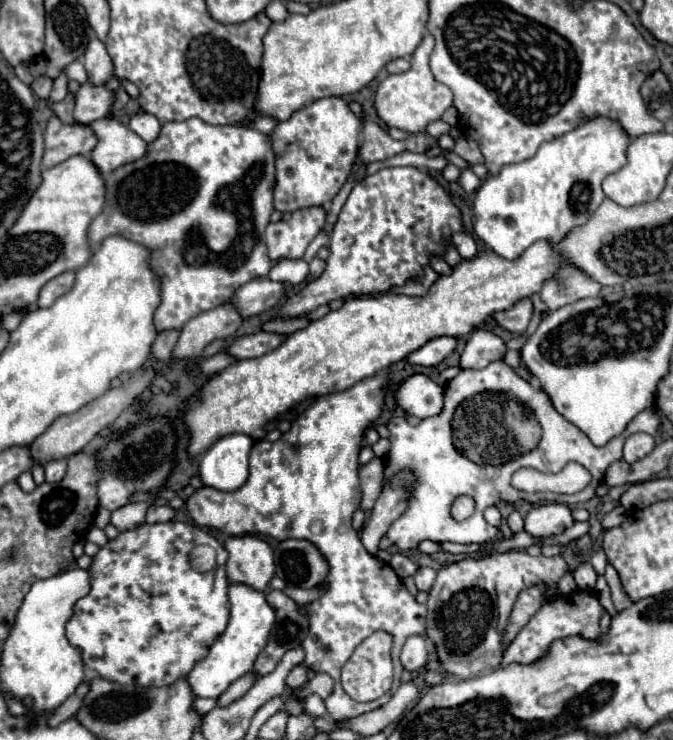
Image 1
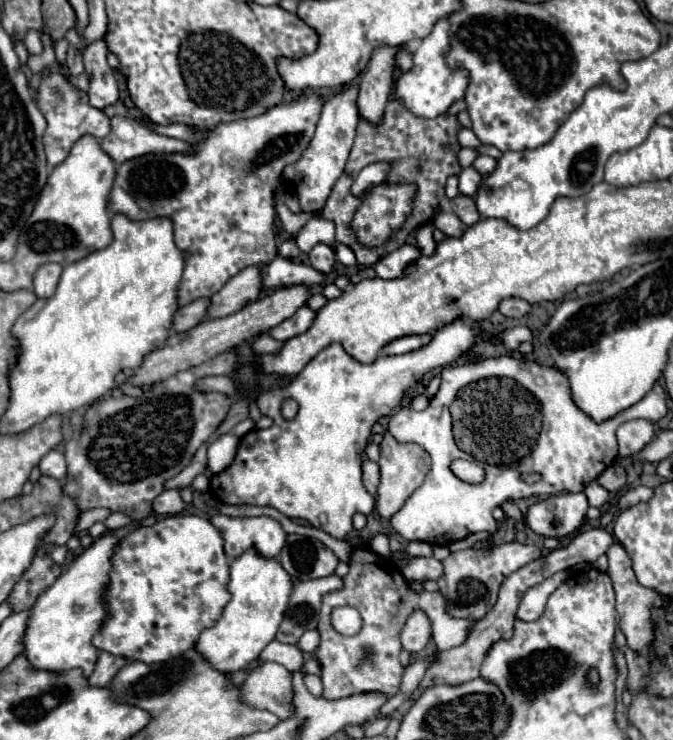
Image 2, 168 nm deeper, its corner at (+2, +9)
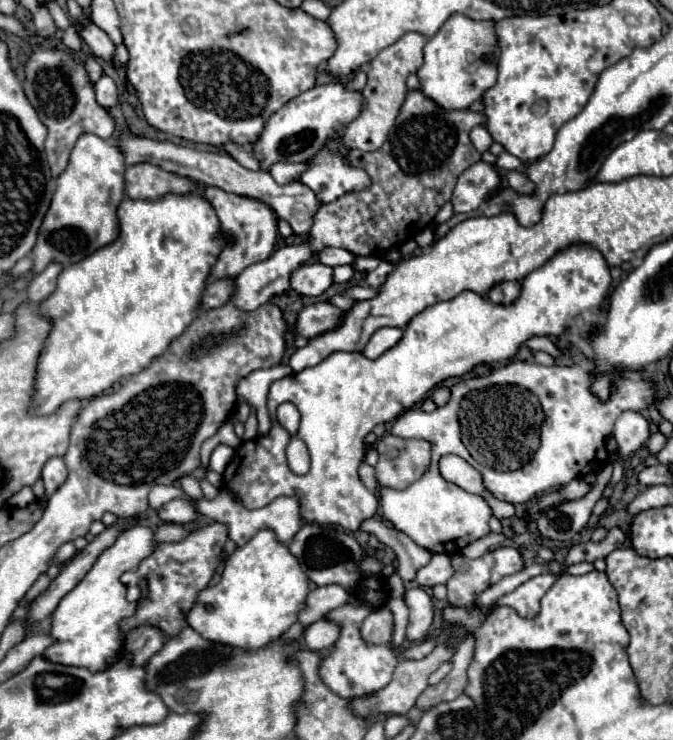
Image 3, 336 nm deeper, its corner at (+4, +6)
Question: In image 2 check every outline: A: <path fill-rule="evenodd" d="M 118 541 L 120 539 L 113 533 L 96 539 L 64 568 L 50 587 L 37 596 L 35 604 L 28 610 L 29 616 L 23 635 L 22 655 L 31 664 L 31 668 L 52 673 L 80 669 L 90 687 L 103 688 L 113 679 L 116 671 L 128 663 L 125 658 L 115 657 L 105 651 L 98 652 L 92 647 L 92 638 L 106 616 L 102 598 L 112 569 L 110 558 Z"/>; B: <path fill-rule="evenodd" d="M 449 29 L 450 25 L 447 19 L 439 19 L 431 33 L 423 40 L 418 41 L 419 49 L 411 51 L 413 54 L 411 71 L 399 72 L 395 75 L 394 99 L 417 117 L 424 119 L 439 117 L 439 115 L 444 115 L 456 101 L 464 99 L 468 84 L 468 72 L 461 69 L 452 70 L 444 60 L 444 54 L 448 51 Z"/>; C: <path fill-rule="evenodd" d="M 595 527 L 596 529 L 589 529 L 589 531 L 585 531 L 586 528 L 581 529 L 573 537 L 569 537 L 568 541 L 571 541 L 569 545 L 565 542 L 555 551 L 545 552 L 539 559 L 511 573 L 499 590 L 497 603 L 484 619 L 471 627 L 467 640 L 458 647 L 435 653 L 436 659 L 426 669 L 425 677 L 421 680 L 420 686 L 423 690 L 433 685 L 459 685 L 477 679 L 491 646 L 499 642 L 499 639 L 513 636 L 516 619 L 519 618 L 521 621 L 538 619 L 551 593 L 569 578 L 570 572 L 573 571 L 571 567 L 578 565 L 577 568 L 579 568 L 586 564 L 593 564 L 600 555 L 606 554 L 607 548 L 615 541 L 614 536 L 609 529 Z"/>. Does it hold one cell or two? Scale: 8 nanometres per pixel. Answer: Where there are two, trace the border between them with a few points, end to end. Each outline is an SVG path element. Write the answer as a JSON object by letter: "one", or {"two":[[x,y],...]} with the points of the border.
{"A":{"two":[[98,652],[91,674],[86,678]]},"B":"one","C":{"two":[[569,572],[566,569],[556,571],[535,584],[520,599],[516,612],[518,617]]}}

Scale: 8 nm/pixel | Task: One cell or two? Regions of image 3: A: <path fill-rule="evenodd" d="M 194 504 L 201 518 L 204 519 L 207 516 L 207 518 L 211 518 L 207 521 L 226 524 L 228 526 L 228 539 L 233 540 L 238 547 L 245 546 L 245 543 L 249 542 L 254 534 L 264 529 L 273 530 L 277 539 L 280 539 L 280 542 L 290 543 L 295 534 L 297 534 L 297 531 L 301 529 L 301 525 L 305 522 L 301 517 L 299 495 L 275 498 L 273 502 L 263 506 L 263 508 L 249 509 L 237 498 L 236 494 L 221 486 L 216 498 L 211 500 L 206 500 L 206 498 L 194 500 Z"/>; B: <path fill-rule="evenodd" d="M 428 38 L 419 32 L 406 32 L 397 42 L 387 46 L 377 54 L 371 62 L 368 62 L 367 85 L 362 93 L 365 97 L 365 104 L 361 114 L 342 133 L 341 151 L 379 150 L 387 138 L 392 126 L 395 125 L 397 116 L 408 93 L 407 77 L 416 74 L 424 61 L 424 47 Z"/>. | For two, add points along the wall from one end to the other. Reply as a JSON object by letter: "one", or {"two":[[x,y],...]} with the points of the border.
{"A":"one","B":"one"}

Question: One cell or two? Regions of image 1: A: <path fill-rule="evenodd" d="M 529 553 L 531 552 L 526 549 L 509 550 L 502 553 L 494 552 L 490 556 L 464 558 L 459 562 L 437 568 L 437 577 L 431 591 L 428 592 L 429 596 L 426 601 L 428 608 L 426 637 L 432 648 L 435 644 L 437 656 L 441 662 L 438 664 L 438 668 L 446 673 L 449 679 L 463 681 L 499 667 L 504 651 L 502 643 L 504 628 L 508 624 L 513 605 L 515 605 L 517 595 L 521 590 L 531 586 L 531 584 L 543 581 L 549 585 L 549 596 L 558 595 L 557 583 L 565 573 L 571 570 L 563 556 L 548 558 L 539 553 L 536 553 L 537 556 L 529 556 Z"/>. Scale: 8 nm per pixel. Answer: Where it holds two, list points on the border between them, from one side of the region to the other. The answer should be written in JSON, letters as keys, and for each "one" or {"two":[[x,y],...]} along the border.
{"A":"one"}

